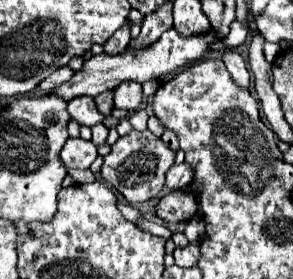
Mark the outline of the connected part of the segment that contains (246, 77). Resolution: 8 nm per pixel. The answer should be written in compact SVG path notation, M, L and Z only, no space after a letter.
M226 50L224 56L222 56L224 64L226 64L226 70L230 72L230 76L234 78L234 82L240 86L240 88L248 88L250 84L250 74L246 70L246 64L242 60L242 56L234 50Z

